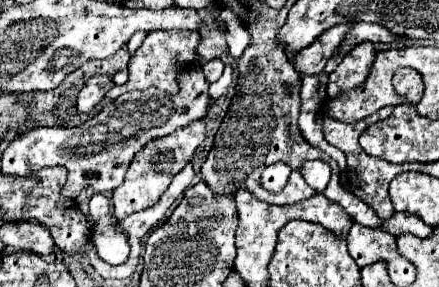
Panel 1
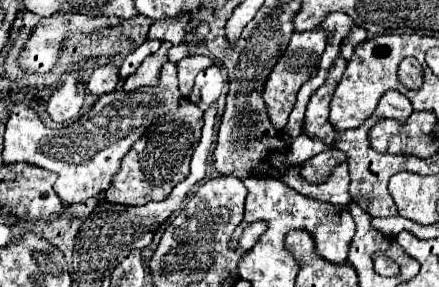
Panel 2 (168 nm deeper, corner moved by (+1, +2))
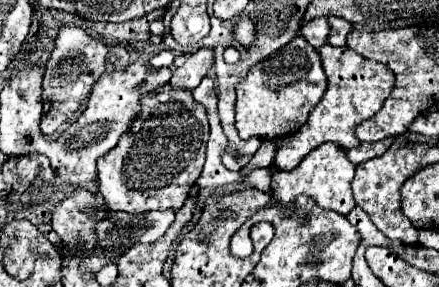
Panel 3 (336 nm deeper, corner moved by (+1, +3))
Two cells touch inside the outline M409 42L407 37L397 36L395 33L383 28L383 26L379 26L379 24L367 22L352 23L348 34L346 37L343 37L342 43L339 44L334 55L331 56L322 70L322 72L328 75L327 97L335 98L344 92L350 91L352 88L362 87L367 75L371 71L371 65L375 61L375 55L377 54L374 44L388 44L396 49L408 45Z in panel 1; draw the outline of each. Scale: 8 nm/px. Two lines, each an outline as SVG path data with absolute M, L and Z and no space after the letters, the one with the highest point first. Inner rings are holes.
M367 22L352 23L348 34L343 37L342 43L339 44L339 47L335 50L334 55L331 56L322 72L326 73L326 75L331 74L352 48L366 41L373 44L388 44L394 49L404 47L410 42L407 37L397 36L395 33L383 28L383 26L379 26L379 24Z
M369 41L352 48L337 68L328 75L327 97L335 98L352 88L362 87L376 54L374 44Z

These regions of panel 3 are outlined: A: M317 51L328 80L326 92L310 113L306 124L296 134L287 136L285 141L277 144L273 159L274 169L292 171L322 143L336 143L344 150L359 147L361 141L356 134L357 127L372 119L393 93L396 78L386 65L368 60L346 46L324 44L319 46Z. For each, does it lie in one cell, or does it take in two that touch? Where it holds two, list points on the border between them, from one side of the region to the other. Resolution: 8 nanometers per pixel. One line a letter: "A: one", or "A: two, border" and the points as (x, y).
A: one

